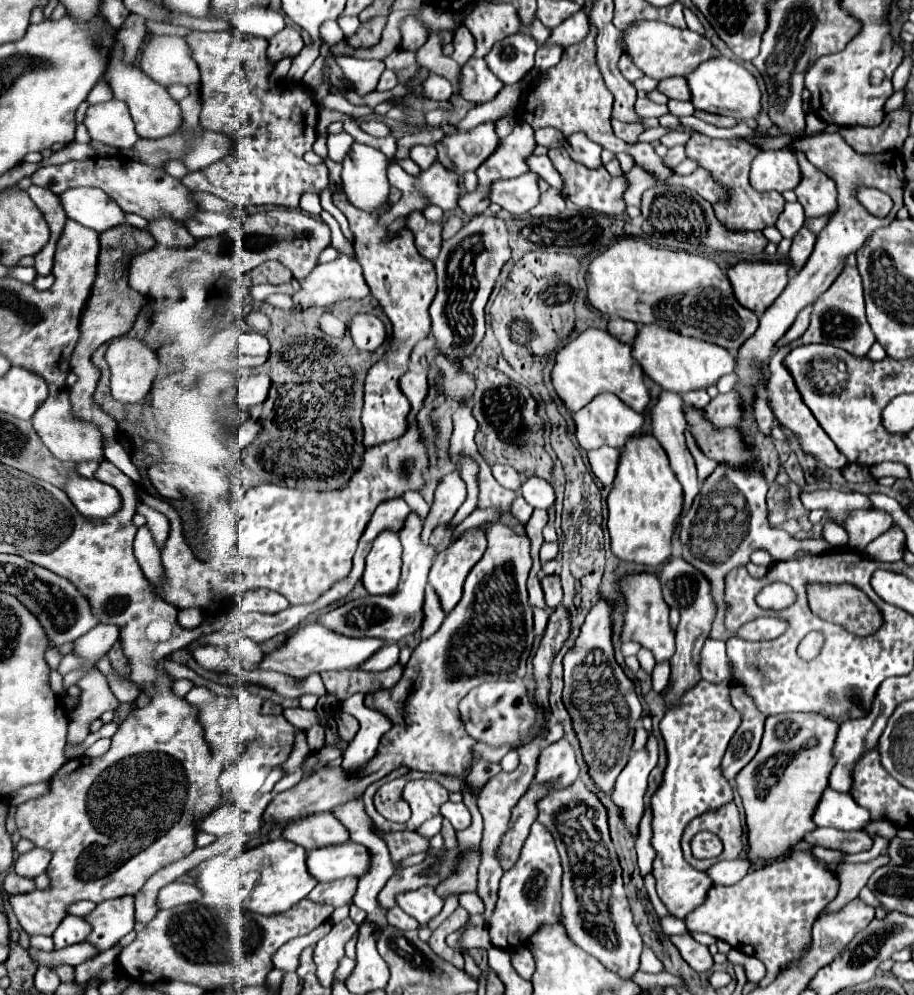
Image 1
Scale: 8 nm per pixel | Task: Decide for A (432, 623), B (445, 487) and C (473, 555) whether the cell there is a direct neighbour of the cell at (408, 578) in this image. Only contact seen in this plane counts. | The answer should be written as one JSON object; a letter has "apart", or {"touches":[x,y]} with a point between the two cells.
{"A":{"touches":[423,608]},"B":{"touches":[420,536]},"C":{"touches":[429,570]}}

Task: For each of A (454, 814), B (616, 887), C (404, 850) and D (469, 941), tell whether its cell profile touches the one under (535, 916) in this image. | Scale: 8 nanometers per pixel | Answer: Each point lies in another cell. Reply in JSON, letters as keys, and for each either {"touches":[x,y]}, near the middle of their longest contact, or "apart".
{"A":"apart","B":{"touches":[561,865]},"C":"apart","D":{"touches":[489,936]}}

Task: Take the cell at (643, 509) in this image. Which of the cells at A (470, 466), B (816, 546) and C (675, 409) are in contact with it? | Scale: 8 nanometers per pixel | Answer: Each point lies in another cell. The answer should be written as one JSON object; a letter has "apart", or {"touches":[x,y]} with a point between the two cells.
{"A":"apart","B":{"touches":[680,520]},"C":{"touches":[671,468]}}

